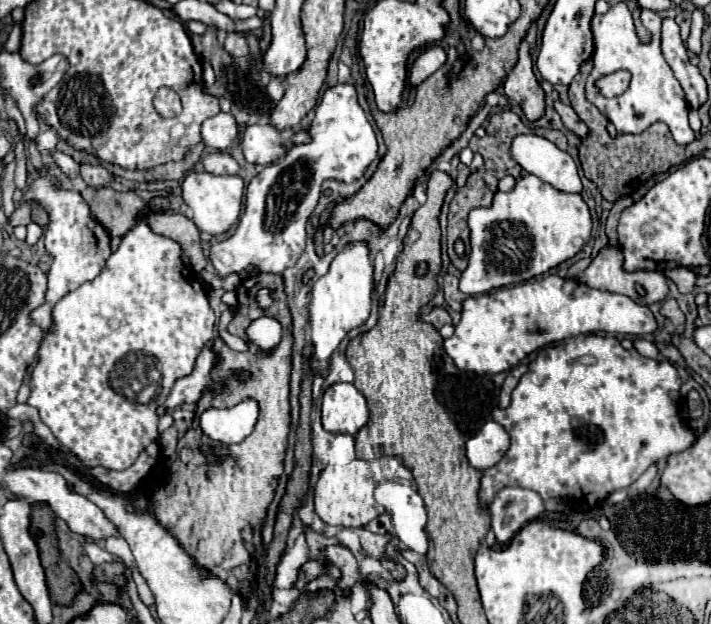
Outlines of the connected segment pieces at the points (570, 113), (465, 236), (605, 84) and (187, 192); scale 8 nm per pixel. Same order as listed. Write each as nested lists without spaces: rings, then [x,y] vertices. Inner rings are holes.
[[[560,100],[554,106],[556,106],[556,110],[558,110],[558,114],[560,114],[562,122],[564,122],[564,126],[570,132],[574,132],[578,138],[586,138],[588,136],[588,126],[578,118],[578,114],[572,110],[572,106],[566,106]]]
[[[506,110],[506,112],[500,112],[500,114],[496,114],[496,116],[490,118],[490,122],[488,122],[488,126],[486,126],[486,136],[484,136],[484,138],[476,138],[476,136],[474,136],[472,142],[470,142],[470,148],[484,158],[484,166],[482,166],[476,174],[470,174],[470,178],[468,178],[468,182],[466,182],[464,188],[458,188],[454,200],[450,202],[450,212],[448,212],[447,216],[447,253],[451,263],[460,272],[464,271],[467,267],[467,254],[469,254],[470,250],[470,230],[468,230],[468,222],[466,222],[466,220],[468,220],[468,212],[470,212],[472,208],[478,208],[478,206],[490,206],[490,204],[492,204],[492,198],[494,198],[494,194],[496,194],[496,190],[498,190],[498,180],[502,180],[506,174],[510,174],[510,176],[514,176],[514,178],[520,178],[520,176],[522,176],[522,166],[512,158],[512,154],[510,154],[510,144],[512,144],[512,140],[514,140],[516,136],[528,134],[528,132],[532,132],[530,126],[522,124],[522,120],[520,120],[514,112]],[[458,238],[461,238],[467,248],[465,256],[462,258],[456,254],[454,248]]]
[[[618,70],[616,74],[604,76],[596,82],[596,86],[604,96],[618,96],[628,88],[628,84],[630,84],[630,72],[626,70]]]
[[[190,172],[182,182],[182,198],[194,212],[194,224],[200,232],[218,236],[230,230],[242,212],[244,182],[240,176],[214,176],[208,172]]]

